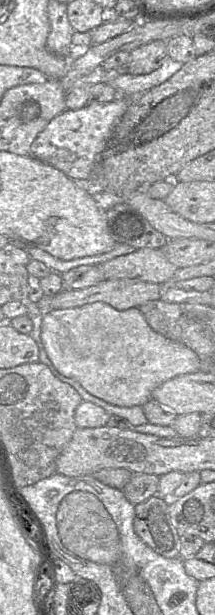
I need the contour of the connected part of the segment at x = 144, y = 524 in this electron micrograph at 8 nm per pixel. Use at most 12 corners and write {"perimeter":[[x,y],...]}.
{"perimeter":[[167,500],[135,505],[136,535],[157,554],[177,558],[180,534]]}

